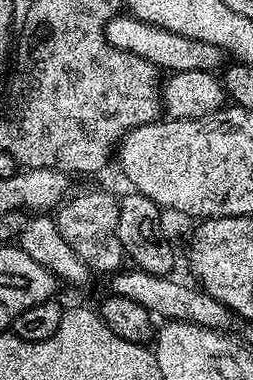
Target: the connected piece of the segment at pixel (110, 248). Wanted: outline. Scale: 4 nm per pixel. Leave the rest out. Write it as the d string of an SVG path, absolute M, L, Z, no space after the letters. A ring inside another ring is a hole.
M80 189L77 193L69 192L55 210L54 218L58 231L93 274L112 275L125 264L126 254L118 235L119 210L117 198L112 198L104 189Z

